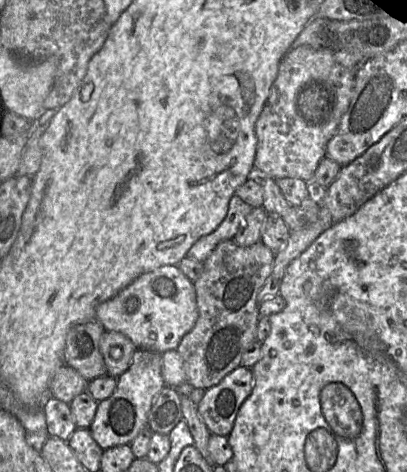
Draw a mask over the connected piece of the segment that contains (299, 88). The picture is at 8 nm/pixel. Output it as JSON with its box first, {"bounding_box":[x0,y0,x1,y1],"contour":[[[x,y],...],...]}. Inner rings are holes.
{"bounding_box":[254,46,357,182],"contour":[[[310,46],[292,47],[286,53],[286,55],[284,55],[284,57],[280,62],[278,75],[271,87],[268,100],[266,101],[266,104],[258,120],[256,121],[255,131],[257,135],[258,144],[257,144],[256,158],[254,161],[254,167],[255,167],[254,170],[257,172],[255,175],[259,174],[263,177],[271,177],[275,180],[279,178],[290,177],[290,178],[300,178],[306,182],[312,181],[313,176],[321,160],[327,155],[327,144],[336,134],[341,118],[349,107],[355,86],[356,74],[357,73],[350,71],[349,69],[341,65],[339,62],[337,62],[337,60],[335,59],[335,51],[331,49],[314,48]]]}

